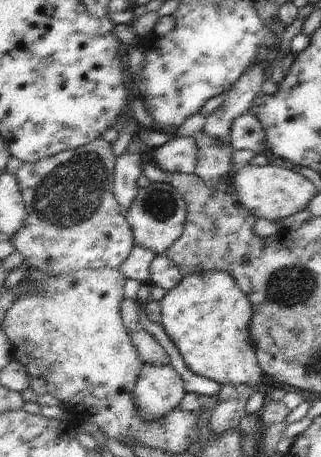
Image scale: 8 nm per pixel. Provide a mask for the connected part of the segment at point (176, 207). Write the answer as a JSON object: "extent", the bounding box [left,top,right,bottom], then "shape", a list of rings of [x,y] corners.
{"extent":[127,182,188,255],"shape":[[[156,182],[140,190],[137,200],[127,213],[136,233],[136,244],[156,251],[159,255],[168,250],[179,240],[188,224],[188,200],[185,195],[171,183]]]}

